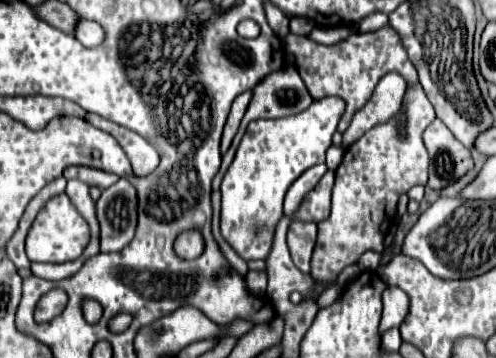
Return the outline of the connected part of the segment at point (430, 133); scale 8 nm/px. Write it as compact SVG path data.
M435 119L425 129L423 143L431 155L429 185L433 189L443 189L473 167L469 149L465 149L453 137L453 133L441 123L441 119Z

